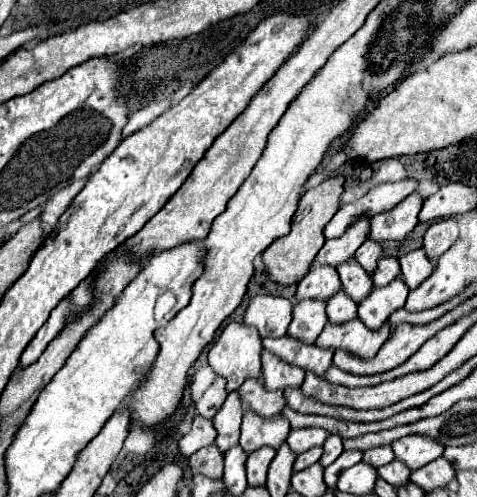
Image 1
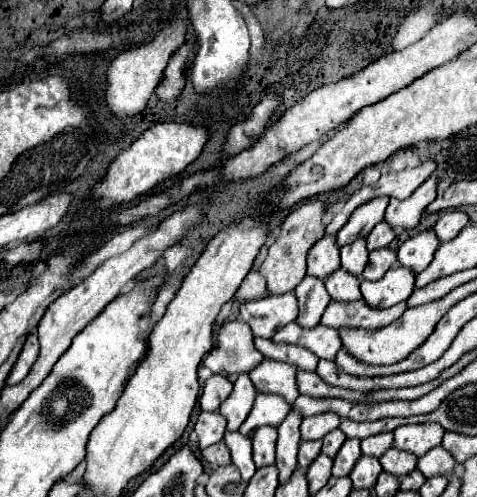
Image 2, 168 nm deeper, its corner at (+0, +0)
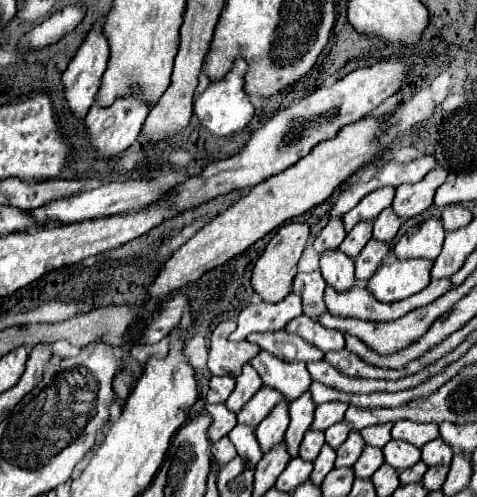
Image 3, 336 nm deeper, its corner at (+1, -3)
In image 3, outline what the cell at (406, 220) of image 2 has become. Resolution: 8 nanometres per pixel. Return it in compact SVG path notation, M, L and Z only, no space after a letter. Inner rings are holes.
M441 166L433 168L419 184L403 184L397 188L393 210L401 218L413 218L433 204L435 190L445 182L447 170Z

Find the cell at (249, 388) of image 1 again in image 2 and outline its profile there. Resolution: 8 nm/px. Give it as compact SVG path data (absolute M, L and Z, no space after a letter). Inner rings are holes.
M264 359L248 375L258 393L272 393L284 397L290 405L300 395L296 389L296 367L272 359Z

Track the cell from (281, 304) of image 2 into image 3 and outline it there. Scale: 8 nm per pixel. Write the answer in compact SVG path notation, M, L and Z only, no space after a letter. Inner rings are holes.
M291 292L281 302L275 304L249 304L241 310L237 316L237 330L231 334L231 340L241 342L251 332L275 332L283 330L285 324L293 318L297 318L303 312L301 296Z

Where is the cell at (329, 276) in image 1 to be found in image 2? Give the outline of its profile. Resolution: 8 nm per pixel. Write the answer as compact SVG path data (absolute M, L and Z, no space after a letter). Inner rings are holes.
M322 237L308 253L308 275L326 279L340 269L340 251L334 237Z

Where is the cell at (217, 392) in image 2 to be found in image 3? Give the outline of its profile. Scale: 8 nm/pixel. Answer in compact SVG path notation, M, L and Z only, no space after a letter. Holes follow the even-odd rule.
M213 376L209 382L209 394L207 394L207 404L215 402L225 402L229 394L235 388L235 380L231 376Z

